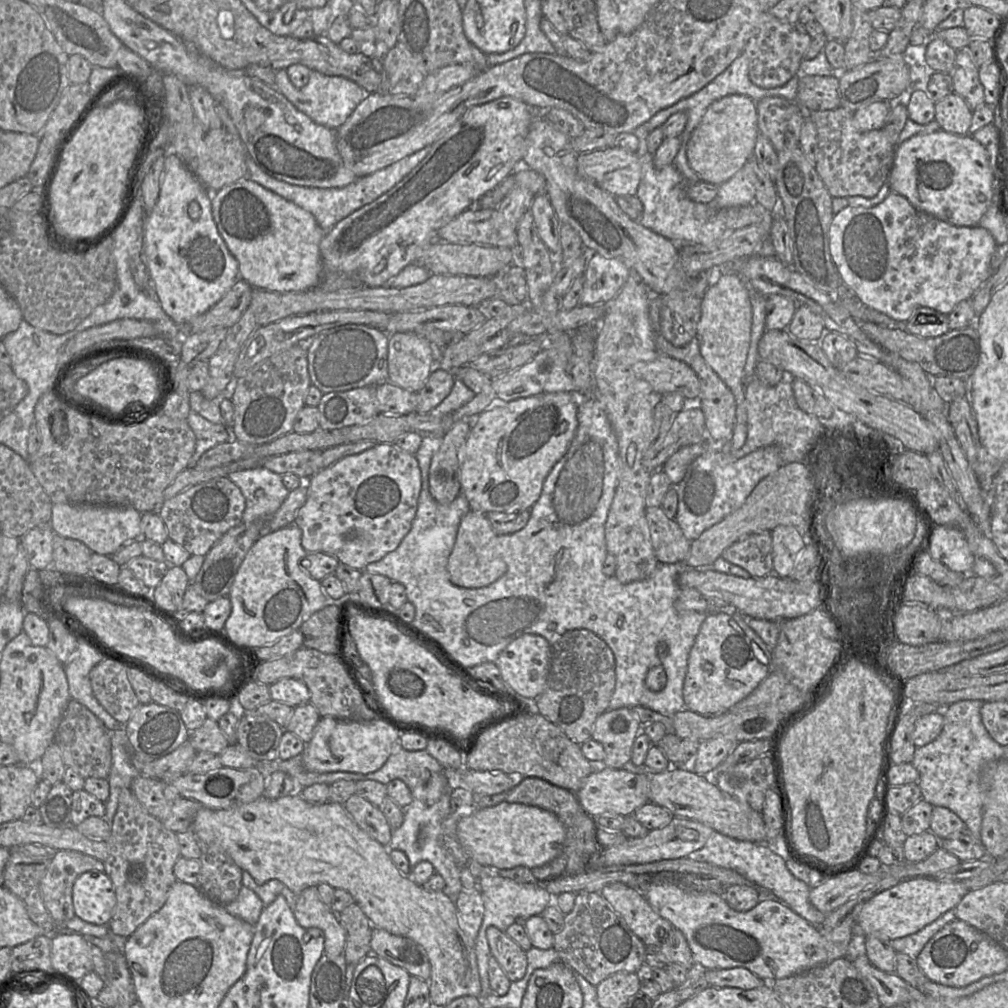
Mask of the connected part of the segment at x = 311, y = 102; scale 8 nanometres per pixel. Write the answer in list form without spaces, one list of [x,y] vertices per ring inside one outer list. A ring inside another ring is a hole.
[[[285,69],[276,70],[274,86],[288,101],[315,123],[332,130],[341,127],[355,108],[369,95],[367,90],[348,78],[327,75],[316,70],[312,70],[309,81],[301,88],[292,84]]]

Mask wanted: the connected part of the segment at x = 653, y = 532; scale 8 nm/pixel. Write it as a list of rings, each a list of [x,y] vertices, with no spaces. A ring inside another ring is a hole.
[[[660,506],[646,509],[651,542],[659,563],[683,562],[690,552],[691,540],[686,538],[683,530],[675,519],[669,518]]]

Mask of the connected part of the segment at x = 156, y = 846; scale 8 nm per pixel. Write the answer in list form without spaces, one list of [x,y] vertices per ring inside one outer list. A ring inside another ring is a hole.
[[[122,788],[119,794],[118,807],[110,824],[110,835],[106,842],[109,854],[103,861],[104,872],[111,879],[116,895],[116,906],[107,925],[111,933],[127,938],[164,906],[171,887],[177,881],[173,868],[181,857],[180,848],[176,833],[167,829],[158,818],[151,815],[130,788]]]

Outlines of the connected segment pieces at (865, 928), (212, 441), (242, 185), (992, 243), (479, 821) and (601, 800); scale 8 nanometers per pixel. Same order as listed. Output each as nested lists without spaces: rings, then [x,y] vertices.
[[[929,877],[903,880],[875,894],[853,909],[854,933],[883,941],[914,934],[947,911],[954,910],[969,891],[970,889],[961,881],[938,880]]]
[[[191,411],[186,418],[188,425],[196,437],[195,451],[189,461],[188,467],[196,467],[202,454],[217,444],[217,434],[226,431],[224,424],[213,424],[199,413]]]
[[[247,178],[241,179],[233,184],[227,185],[216,192],[212,192],[211,197],[211,207],[212,216],[214,222],[217,226],[218,232],[225,242],[228,250],[235,257],[238,262],[240,278],[247,281],[253,288],[278,292],[300,292],[308,289],[315,289],[319,287],[326,279],[324,273],[324,267],[320,256],[319,245],[320,242],[327,231],[323,230],[316,222],[314,216],[301,208],[300,206],[294,204],[291,201],[284,199],[283,197],[275,194],[274,192],[264,188],[256,182],[253,182]]]
[[[891,191],[881,203],[875,206],[847,206],[835,213],[829,228],[829,248],[832,259],[837,267],[843,283],[852,291],[853,295],[855,295],[868,307],[887,315],[898,323],[904,323],[909,318],[911,318],[917,308],[928,307],[938,312],[949,314],[960,302],[970,299],[992,274],[991,260],[997,248],[997,243],[992,234],[980,225],[952,225],[948,222],[942,221],[924,213],[912,205],[904,196]]]
[[[506,801],[477,808],[462,817],[457,824],[456,834],[475,860],[499,869],[541,867],[561,854],[566,838],[564,825],[553,813],[535,806]]]
[[[628,763],[623,769],[594,771],[586,778],[576,796],[584,811],[593,818],[603,814],[632,816],[635,810],[649,803],[648,769]]]

